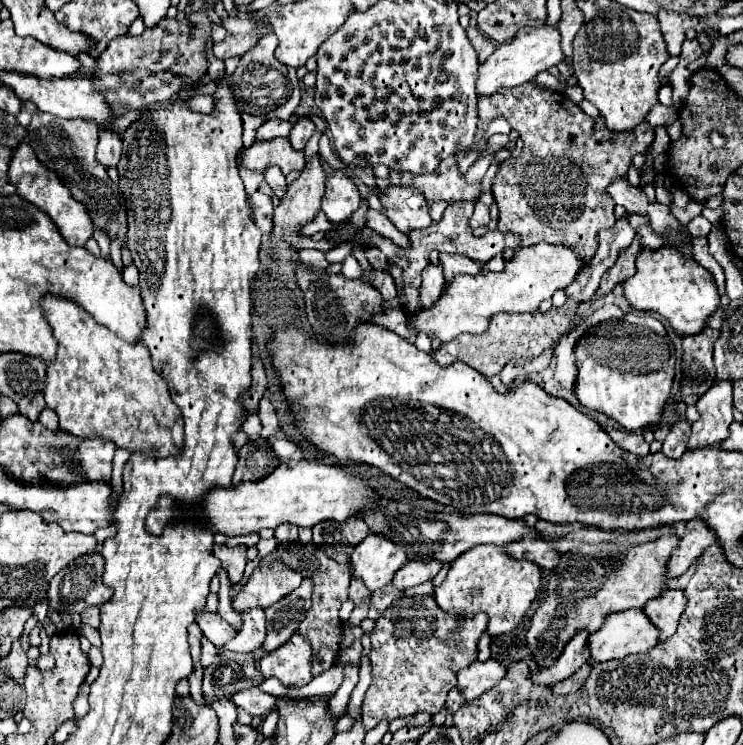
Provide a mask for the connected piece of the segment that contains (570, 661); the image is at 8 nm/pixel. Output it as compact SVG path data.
M588 633L574 635L566 643L562 655L550 667L538 667L536 671L530 673L532 683L536 683L536 685L542 683L542 685L550 685L552 687L554 683L558 683L558 681L574 675L582 667L582 663L590 661L588 659L588 651L584 649L586 641L588 641Z

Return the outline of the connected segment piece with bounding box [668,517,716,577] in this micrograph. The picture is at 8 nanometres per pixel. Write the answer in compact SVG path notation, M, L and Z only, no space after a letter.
M696 517L686 523L686 533L682 533L680 539L682 543L668 563L668 577L680 577L716 541L716 533L704 523L704 519Z

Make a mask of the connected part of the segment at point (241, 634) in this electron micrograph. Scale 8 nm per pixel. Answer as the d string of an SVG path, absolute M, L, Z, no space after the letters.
M256 607L252 611L242 613L244 625L238 631L238 635L224 645L224 649L236 651L236 653L252 653L254 649L262 647L268 631L268 619L264 615L264 609Z

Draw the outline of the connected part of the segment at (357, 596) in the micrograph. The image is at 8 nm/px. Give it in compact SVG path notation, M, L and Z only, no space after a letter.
M354 577L354 579L352 579L352 583L350 583L350 599L358 605L358 603L366 601L366 599L368 599L368 595L370 595L370 591L368 591L368 589L366 589L366 585L362 583L362 579Z

